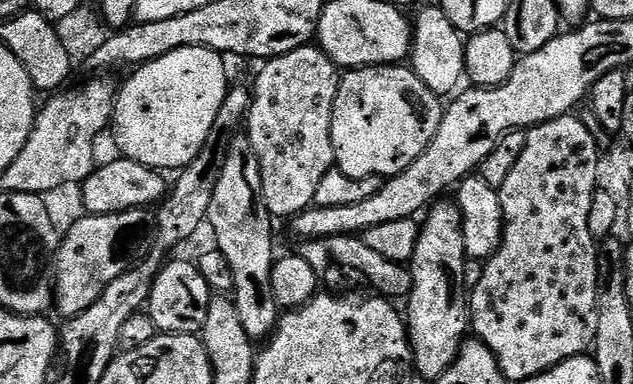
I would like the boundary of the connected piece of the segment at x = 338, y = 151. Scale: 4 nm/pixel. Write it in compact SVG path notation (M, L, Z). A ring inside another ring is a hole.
M376 66L348 71L340 79L333 106L335 167L351 178L401 174L433 142L444 107L444 101L410 67Z

